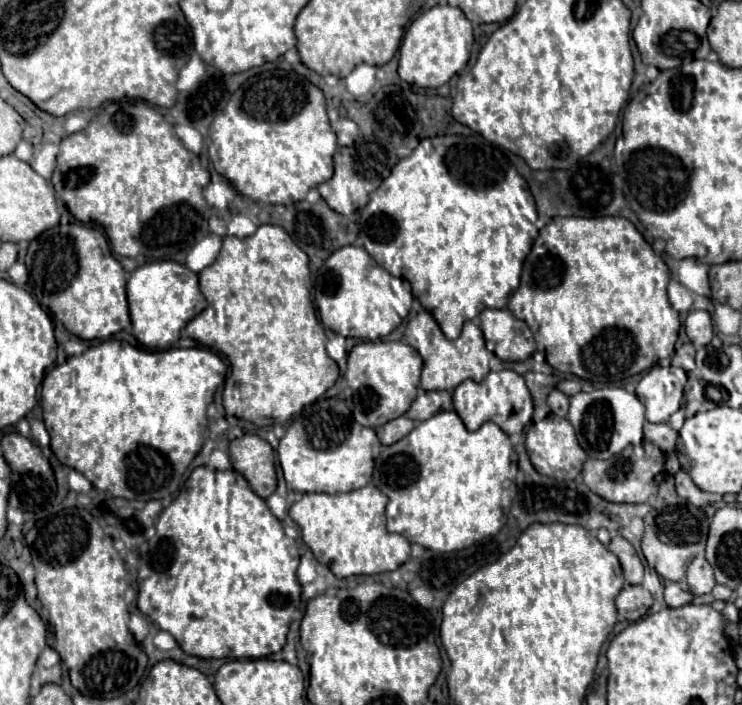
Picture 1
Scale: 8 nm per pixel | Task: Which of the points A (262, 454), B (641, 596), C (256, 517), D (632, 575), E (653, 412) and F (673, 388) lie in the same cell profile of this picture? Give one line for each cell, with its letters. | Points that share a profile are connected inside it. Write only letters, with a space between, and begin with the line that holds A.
A
B
C
D
E F

